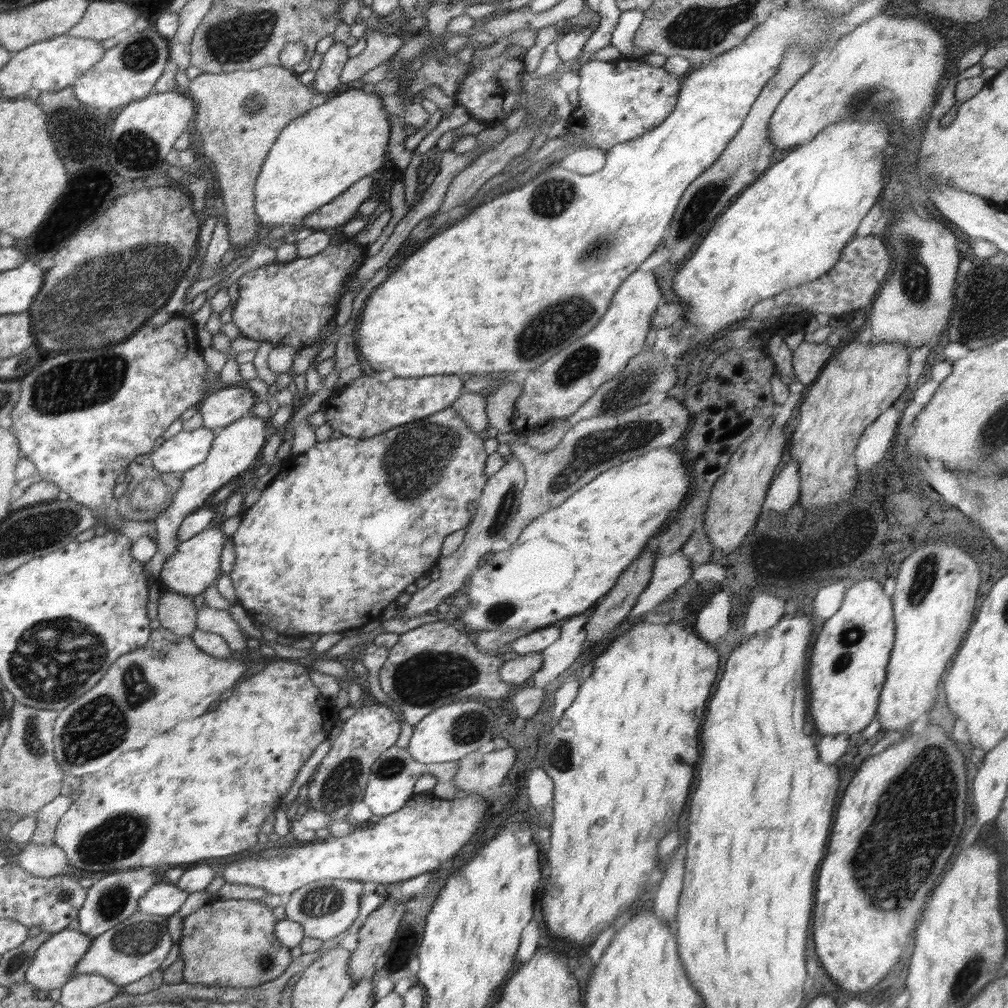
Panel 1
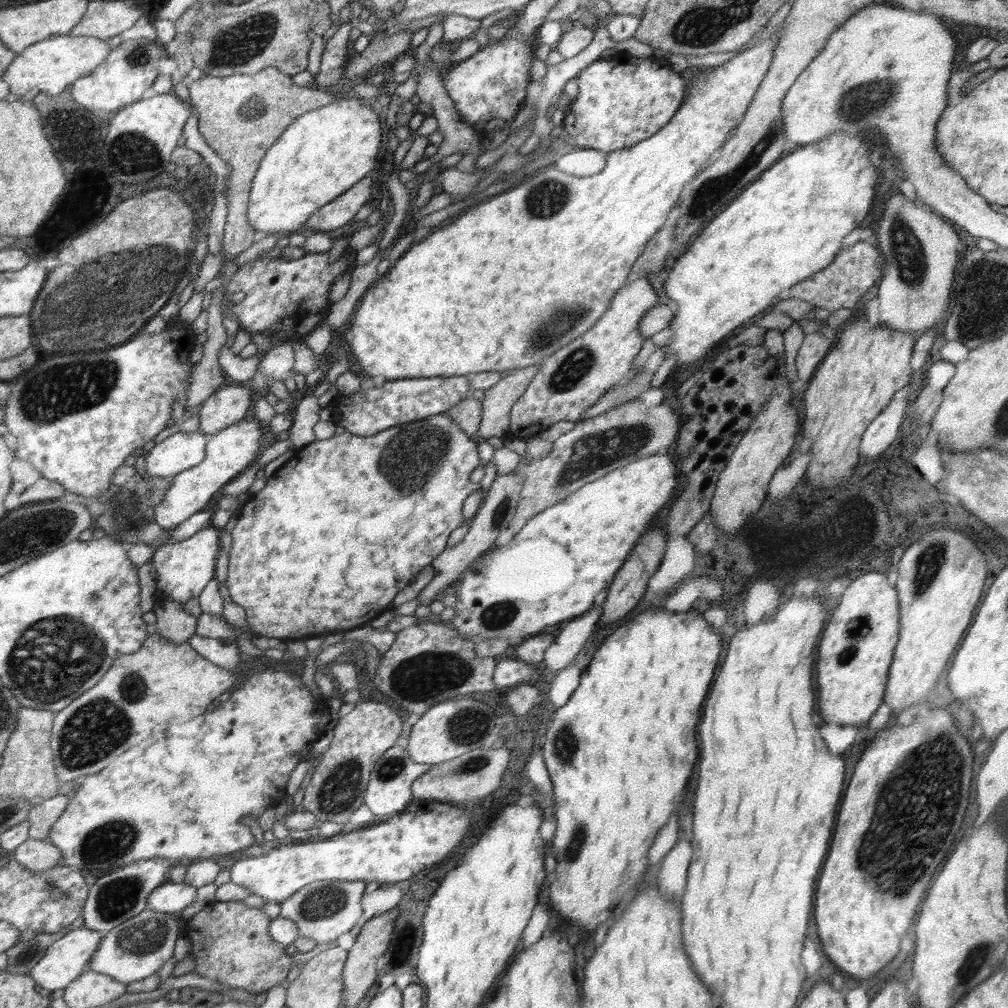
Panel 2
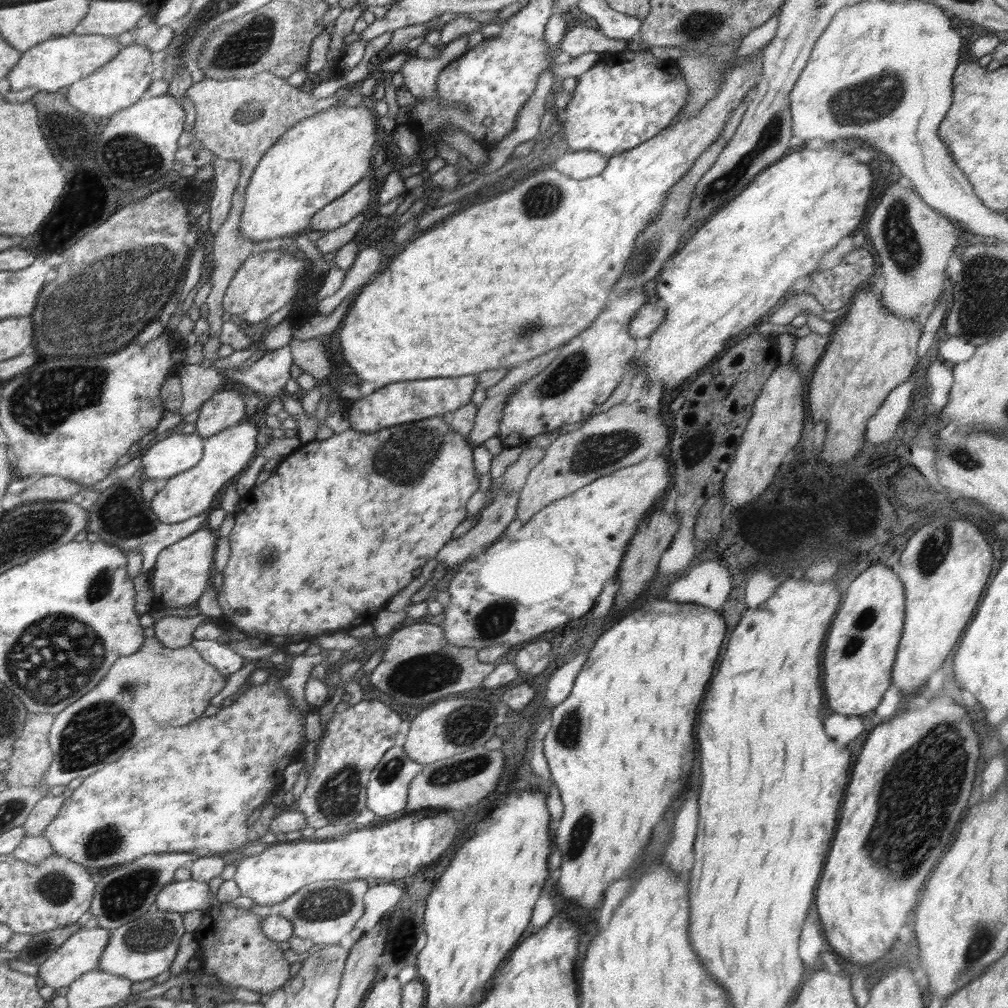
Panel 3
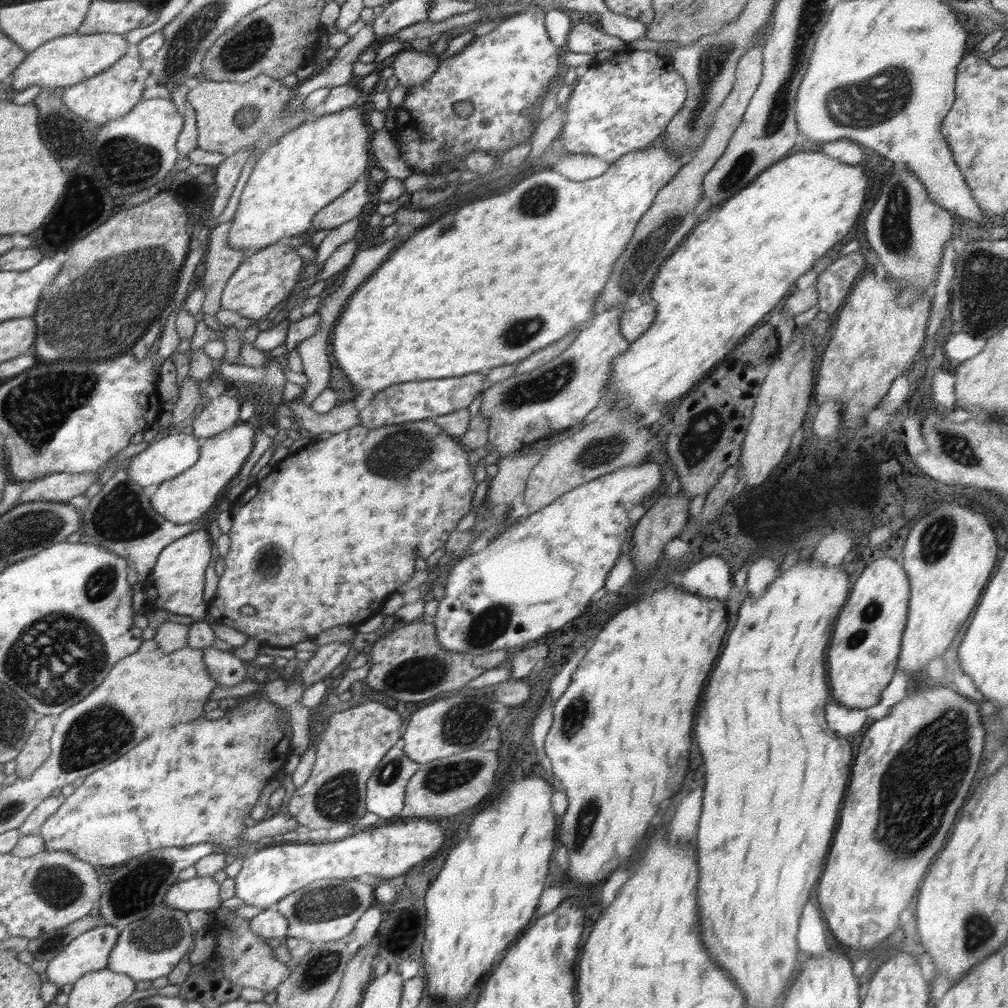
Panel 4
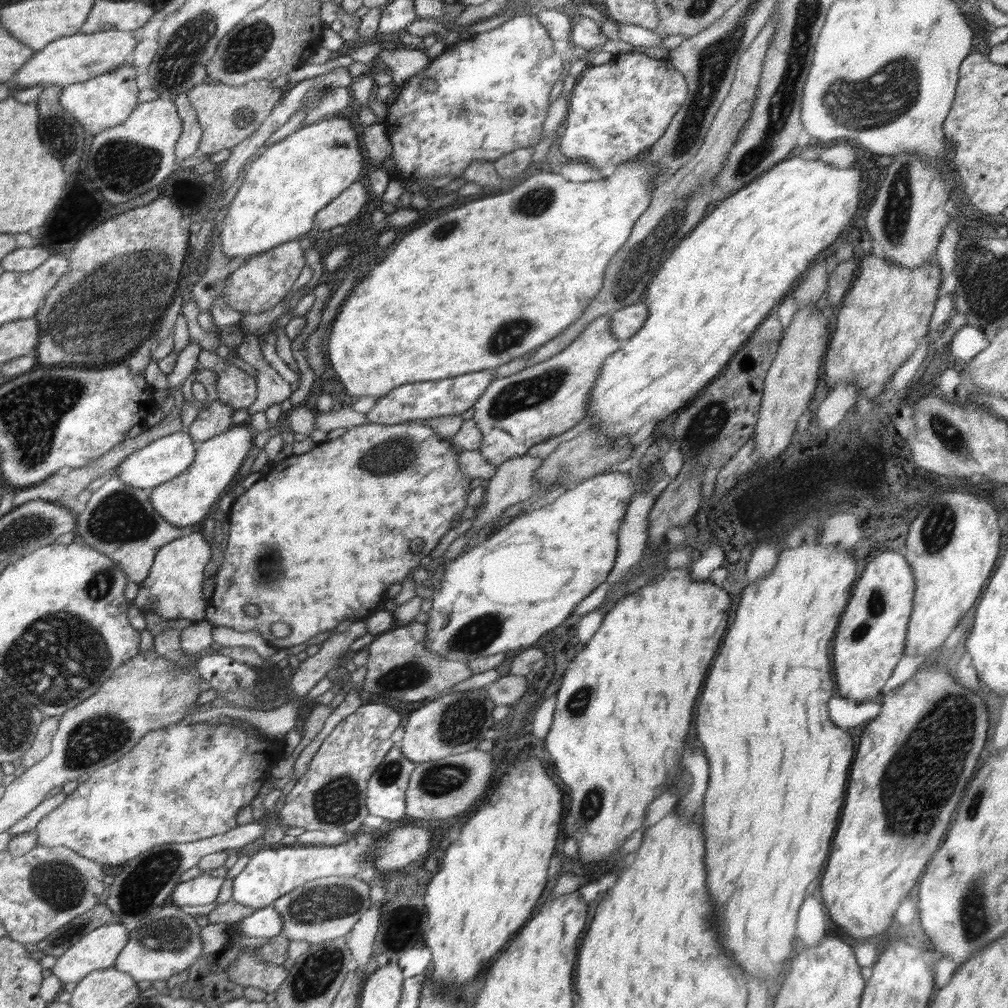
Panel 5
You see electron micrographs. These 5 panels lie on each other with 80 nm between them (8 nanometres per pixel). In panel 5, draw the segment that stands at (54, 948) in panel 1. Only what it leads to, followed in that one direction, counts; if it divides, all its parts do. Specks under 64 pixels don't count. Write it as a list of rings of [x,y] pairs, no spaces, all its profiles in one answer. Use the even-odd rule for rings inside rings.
[[[106,922],[96,930],[86,933],[78,942],[75,942],[62,956],[59,956],[54,966],[48,972],[60,979],[63,985],[68,982],[80,982],[87,974],[94,973],[95,970],[102,970],[113,967],[120,952],[127,945],[130,927],[124,924]]]

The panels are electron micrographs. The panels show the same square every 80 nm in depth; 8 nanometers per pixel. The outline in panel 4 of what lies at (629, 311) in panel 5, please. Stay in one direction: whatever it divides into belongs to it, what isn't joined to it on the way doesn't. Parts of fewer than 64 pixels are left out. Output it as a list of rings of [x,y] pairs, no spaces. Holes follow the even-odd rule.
[[[654,301],[650,303],[634,303],[630,308],[623,311],[620,317],[620,332],[622,336],[630,343],[634,342],[639,336],[642,336],[656,318],[657,304]]]

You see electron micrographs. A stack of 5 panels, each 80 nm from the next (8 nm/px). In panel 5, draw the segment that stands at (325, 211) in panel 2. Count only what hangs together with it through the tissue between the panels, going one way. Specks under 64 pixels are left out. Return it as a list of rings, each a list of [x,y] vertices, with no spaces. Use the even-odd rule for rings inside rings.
[[[355,182],[350,188],[340,193],[325,209],[315,218],[318,230],[330,230],[340,224],[348,224],[358,216],[362,206],[366,204],[366,190],[360,182]]]

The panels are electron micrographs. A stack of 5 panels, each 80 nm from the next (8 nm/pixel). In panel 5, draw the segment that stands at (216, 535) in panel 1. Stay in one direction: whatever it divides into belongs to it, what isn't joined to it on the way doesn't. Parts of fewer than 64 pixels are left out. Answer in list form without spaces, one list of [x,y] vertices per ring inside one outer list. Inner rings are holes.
[[[201,532],[179,537],[165,545],[152,564],[148,578],[138,584],[138,594],[133,600],[142,612],[153,612],[167,620],[190,619],[193,623],[205,621],[207,617],[206,600],[202,598],[204,566],[210,562],[210,546],[206,544]]]

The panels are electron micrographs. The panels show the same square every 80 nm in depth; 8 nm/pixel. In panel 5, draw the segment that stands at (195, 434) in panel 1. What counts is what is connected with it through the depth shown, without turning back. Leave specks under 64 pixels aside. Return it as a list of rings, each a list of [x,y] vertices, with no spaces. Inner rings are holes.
[[[182,431],[157,438],[150,442],[148,446],[130,453],[128,458],[122,464],[118,464],[112,473],[116,473],[119,479],[127,485],[136,488],[154,489],[158,485],[171,481],[179,474],[186,472],[195,462],[194,454],[197,454],[198,451],[194,450],[192,439],[190,434]]]

